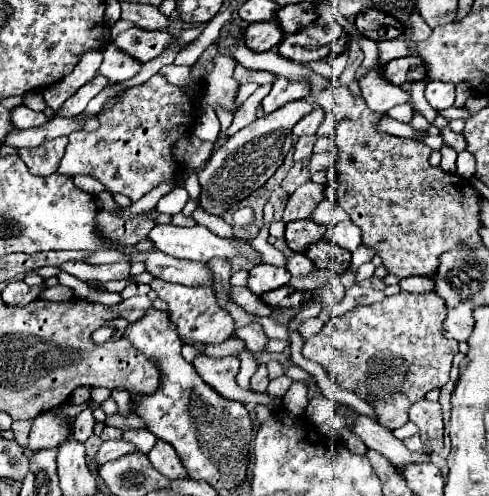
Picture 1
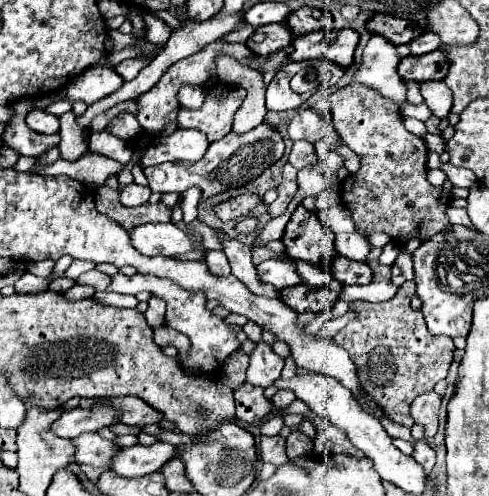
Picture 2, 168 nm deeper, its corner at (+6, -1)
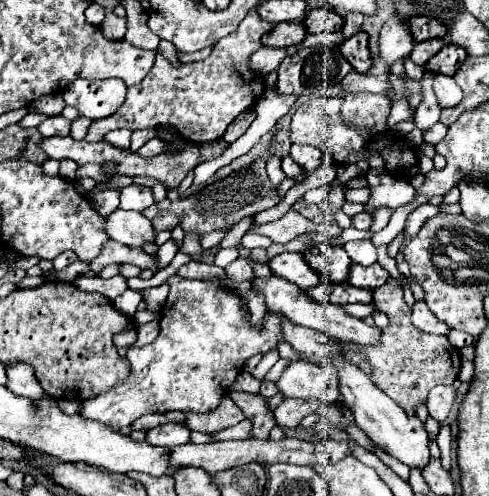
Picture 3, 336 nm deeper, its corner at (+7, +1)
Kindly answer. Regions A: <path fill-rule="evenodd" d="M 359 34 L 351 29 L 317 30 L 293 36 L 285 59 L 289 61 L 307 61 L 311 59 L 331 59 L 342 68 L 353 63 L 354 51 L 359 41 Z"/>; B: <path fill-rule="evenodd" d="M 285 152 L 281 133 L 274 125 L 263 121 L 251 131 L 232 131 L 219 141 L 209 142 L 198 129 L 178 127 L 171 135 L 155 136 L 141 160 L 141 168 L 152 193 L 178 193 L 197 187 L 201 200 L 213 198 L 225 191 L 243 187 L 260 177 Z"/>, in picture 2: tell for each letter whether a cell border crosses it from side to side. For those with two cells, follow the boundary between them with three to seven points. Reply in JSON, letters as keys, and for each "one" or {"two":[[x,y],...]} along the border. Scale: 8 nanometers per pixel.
{"A":"one","B":{"two":[[209,142],[205,152],[196,162],[167,161],[143,168]]}}

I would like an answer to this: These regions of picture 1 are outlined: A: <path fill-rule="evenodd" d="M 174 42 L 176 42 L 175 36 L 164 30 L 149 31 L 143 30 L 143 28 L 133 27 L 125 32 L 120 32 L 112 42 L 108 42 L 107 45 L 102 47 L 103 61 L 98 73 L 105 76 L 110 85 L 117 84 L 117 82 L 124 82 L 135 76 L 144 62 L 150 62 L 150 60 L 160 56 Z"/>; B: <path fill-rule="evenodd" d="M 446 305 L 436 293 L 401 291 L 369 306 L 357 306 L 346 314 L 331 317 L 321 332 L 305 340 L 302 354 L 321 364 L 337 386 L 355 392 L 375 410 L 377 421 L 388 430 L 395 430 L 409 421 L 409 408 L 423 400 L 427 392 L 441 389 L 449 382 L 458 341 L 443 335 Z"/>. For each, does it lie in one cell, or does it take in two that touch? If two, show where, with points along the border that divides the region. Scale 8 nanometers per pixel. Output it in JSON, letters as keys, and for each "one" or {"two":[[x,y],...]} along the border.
{"A":{"two":[[110,43],[118,49],[122,49],[141,64]]},"B":"one"}

